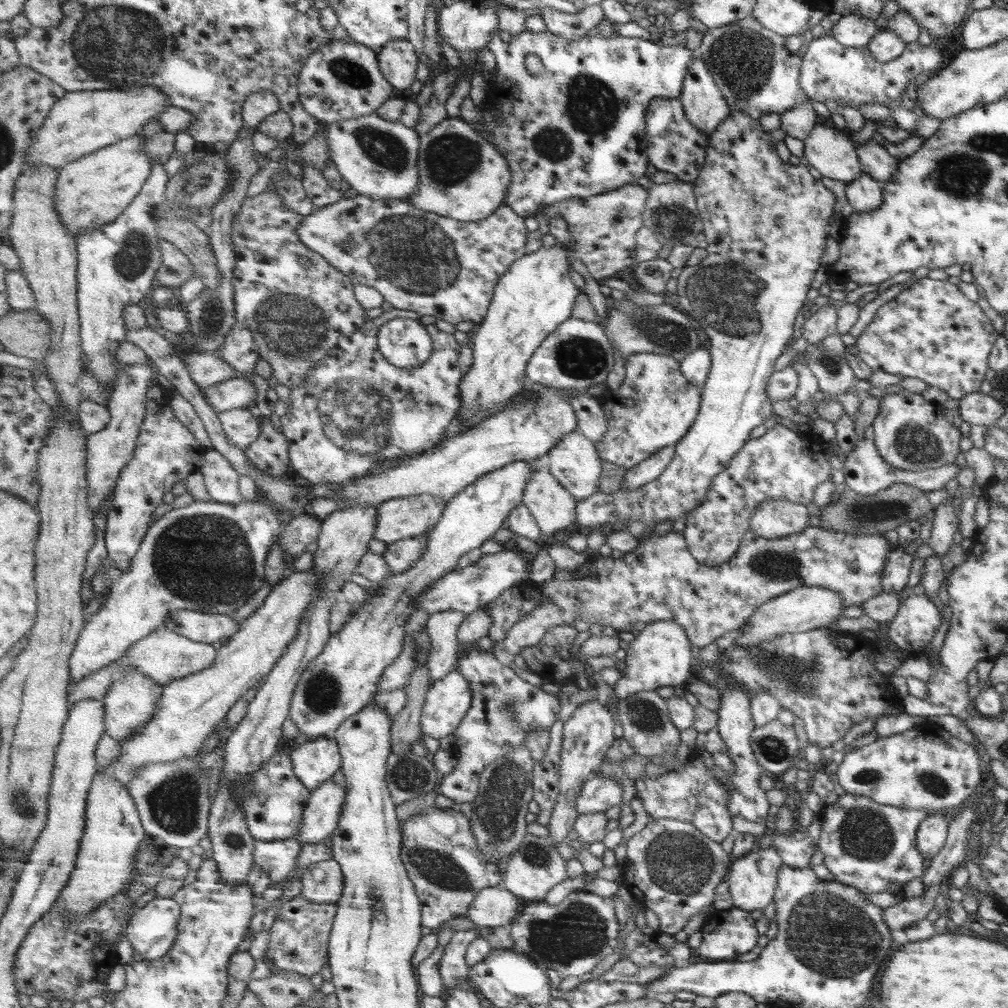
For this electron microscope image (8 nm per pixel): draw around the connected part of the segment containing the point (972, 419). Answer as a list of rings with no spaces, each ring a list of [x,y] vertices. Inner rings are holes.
[[[971,392],[965,394],[958,402],[958,414],[964,422],[980,426],[994,425],[1004,414],[1006,406],[991,394]]]

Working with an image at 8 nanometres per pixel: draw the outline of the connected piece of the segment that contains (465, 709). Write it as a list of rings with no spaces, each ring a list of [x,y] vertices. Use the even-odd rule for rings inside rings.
[[[456,669],[430,689],[424,707],[423,729],[436,739],[446,738],[460,728],[475,700],[471,682]]]

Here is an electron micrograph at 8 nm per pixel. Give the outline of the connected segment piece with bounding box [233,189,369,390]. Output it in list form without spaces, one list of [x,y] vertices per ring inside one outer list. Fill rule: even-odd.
[[[268,189],[246,199],[243,209],[235,218],[233,232],[237,256],[236,318],[249,324],[263,359],[273,368],[274,376],[292,390],[305,384],[311,370],[330,354],[342,337],[351,337],[369,321],[366,315],[368,310],[356,300],[354,279],[332,266],[319,251],[312,250],[306,242],[302,242],[299,226],[306,220],[307,216],[287,207],[282,194]],[[302,256],[309,258],[310,268],[302,266]]]

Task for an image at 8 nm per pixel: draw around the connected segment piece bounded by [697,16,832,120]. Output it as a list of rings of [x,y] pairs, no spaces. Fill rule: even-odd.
[[[752,16],[730,25],[714,28],[704,33],[697,50],[716,87],[734,112],[748,114],[759,120],[768,114],[782,115],[803,101],[812,106],[819,116],[831,118],[832,114],[822,102],[811,101],[800,88],[800,56],[785,48],[786,37],[762,26]]]

